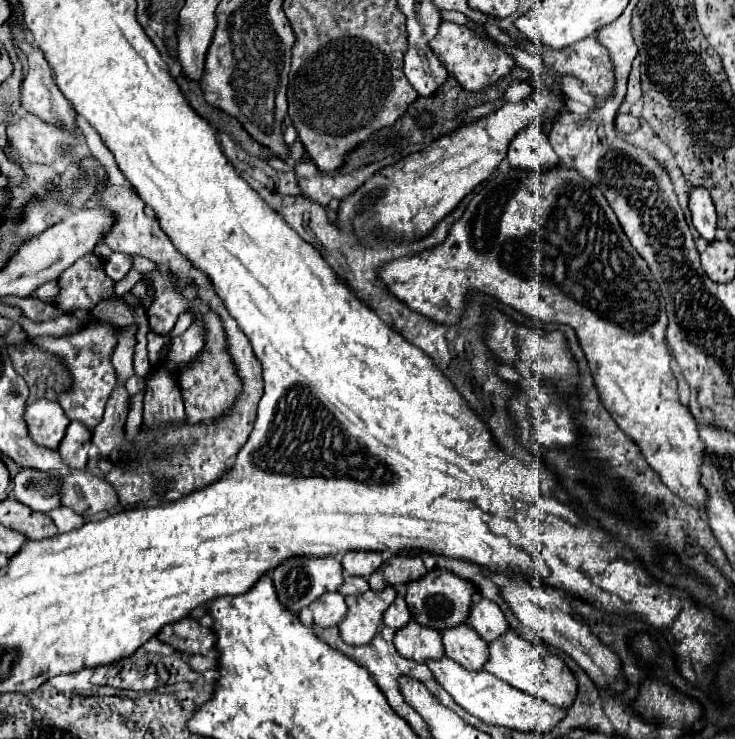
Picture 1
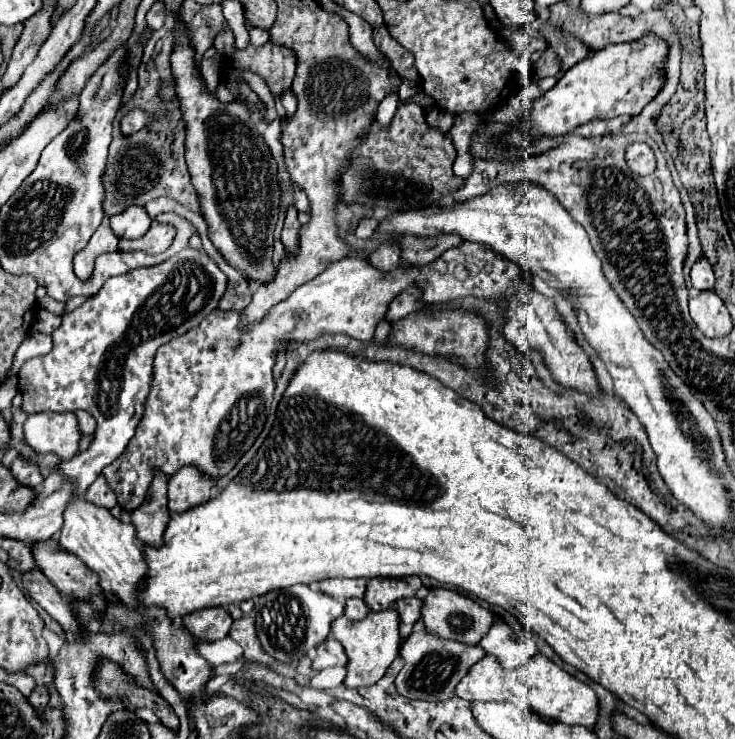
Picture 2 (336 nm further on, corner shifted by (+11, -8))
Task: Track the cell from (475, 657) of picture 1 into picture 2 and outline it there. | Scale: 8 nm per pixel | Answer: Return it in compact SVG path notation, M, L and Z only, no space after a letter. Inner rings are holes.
M485 656L477 666L469 670L469 674L461 680L455 694L463 700L509 700L509 692L505 690L505 670L493 656Z

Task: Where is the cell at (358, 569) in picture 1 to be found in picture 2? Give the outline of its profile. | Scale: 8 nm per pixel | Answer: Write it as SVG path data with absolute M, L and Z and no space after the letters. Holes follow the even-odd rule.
M331 578L331 580L325 580L325 582L319 582L321 592L325 592L327 596L333 596L341 602L345 602L349 598L363 598L365 586L367 586L365 578L353 578L353 580Z

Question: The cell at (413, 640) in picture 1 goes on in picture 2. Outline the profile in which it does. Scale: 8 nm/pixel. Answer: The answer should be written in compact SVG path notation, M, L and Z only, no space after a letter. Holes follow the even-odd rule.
M427 630L413 632L401 646L403 668L395 678L395 688L401 696L411 700L427 700L427 702L443 702L455 696L455 686L469 672L473 664L477 664L485 656L481 646L469 646L463 642L443 640Z

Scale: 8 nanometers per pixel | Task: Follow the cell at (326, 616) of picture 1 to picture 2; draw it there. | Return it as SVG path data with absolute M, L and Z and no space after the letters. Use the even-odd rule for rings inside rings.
M327 638L321 646L317 646L317 658L313 660L313 670L325 670L331 666L345 666L347 656L343 646L335 638Z

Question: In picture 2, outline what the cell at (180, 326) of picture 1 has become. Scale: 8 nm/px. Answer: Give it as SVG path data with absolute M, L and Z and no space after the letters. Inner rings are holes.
M247 280L247 284L237 284L237 282L229 282L227 286L227 292L223 294L221 302L219 302L219 308L221 310L241 310L245 308L249 302L251 302L251 284Z

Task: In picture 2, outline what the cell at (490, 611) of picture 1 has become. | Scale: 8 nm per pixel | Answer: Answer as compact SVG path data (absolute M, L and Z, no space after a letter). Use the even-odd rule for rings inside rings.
M503 622L493 624L479 646L487 654L495 656L501 662L503 668L523 666L537 654L537 646L535 646L533 640L527 640L527 642L519 640L513 634L513 630Z

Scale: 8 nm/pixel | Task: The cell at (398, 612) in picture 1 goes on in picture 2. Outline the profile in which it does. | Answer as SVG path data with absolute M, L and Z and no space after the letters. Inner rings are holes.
M417 596L397 600L395 608L401 614L401 622L405 622L405 624L415 624L421 618L421 598L417 598Z

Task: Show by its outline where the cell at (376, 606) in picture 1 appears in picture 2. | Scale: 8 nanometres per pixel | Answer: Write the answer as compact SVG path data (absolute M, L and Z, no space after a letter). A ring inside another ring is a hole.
M381 610L381 612L371 612L365 620L349 620L347 616L341 616L333 622L331 626L333 638L337 638L349 658L347 664L347 678L345 686L349 688L361 688L361 686L371 686L379 682L391 662L399 658L399 646L401 646L401 636L399 636L399 614L397 610Z

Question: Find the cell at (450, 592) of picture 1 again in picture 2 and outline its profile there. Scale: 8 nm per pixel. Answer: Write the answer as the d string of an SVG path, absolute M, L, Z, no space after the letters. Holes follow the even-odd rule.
M431 588L427 598L423 600L423 622L425 622L425 628L429 632L437 634L439 638L457 640L457 642L465 642L465 644L479 644L481 638L489 632L489 628L493 624L493 616L489 610L481 608L475 600L471 600L469 596L465 596L457 590Z

